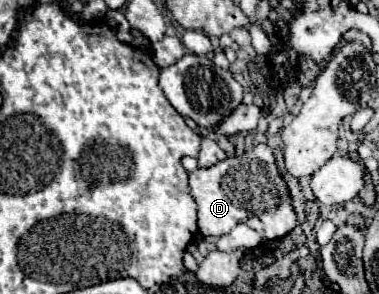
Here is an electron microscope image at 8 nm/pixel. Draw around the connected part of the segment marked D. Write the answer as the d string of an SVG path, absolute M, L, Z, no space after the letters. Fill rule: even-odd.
M263 142L247 150L243 156L225 158L211 168L199 168L189 174L189 186L199 206L199 232L203 236L229 234L239 222L245 222L253 214L263 222L267 240L281 238L299 224L291 194L279 174L273 148Z

